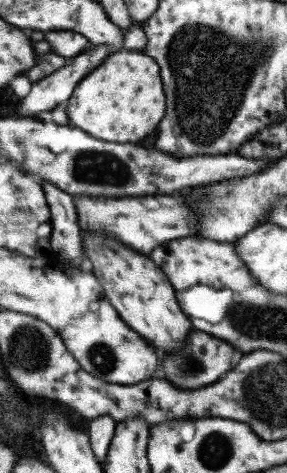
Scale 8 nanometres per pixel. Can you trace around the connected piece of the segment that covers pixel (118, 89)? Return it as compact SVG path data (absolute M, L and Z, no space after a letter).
M121 51L111 55L111 59L107 57L99 69L95 69L77 85L67 113L75 127L87 131L97 139L135 143L157 131L159 123L165 117L167 101L163 85L159 65L153 57L135 51Z

